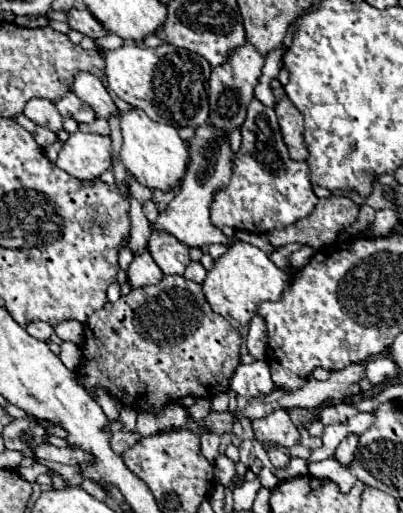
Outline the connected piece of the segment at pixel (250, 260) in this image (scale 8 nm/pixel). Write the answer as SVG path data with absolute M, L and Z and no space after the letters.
M236 241L218 261L214 261L214 267L208 271L202 283L202 291L214 313L222 315L226 321L230 321L230 325L242 327L248 325L250 319L256 315L256 307L260 301L280 299L286 283L288 275L280 271L262 249L250 243Z

